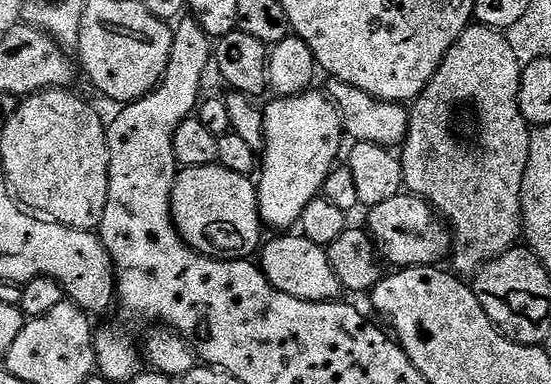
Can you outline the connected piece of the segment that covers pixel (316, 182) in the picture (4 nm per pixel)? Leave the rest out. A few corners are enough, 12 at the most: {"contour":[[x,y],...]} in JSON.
{"contour":[[326,92],[263,109],[259,217],[287,231],[345,142]]}

